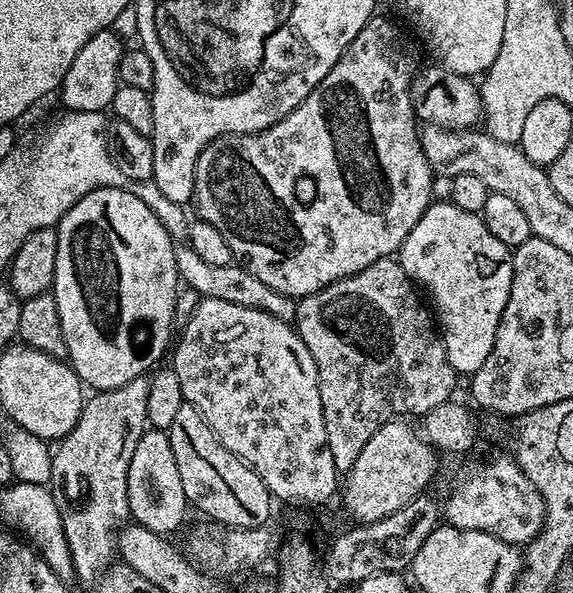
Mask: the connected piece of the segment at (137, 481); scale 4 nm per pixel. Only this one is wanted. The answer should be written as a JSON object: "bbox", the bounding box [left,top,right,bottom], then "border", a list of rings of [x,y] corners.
{"bbox":[128,430,188,534],"border":[[[145,430],[142,438],[138,438],[138,446],[134,446],[134,458],[130,458],[128,511],[131,519],[152,532],[172,534],[168,532],[174,531],[183,522],[184,508],[188,507],[167,431]]]}

